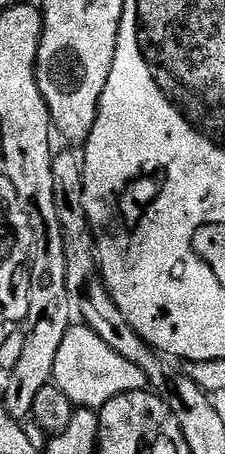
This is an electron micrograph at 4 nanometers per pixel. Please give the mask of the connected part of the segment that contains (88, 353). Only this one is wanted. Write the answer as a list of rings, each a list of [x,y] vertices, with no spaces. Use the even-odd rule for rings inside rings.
[[[72,325],[65,333],[65,341],[57,349],[53,382],[79,409],[98,409],[113,401],[113,397],[146,391],[149,387],[145,373],[137,365],[115,353],[86,325]]]

